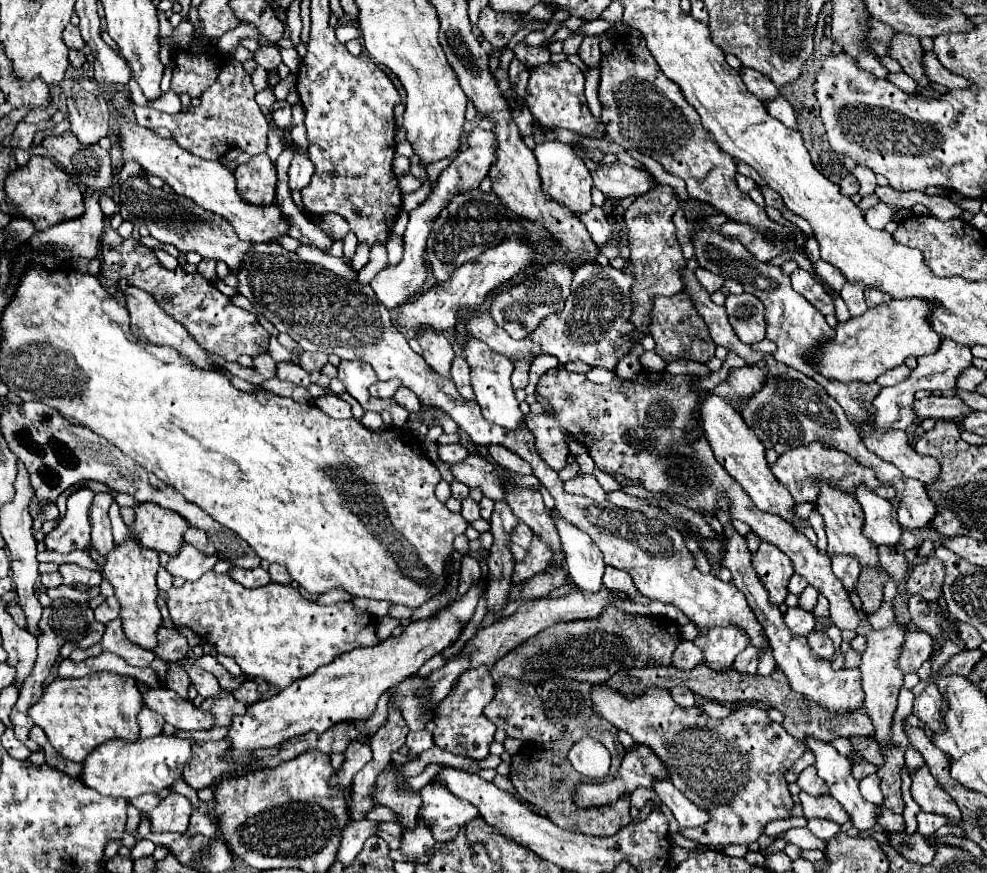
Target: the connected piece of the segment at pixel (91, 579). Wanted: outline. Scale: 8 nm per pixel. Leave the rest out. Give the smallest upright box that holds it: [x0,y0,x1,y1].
[59,565,101,587]

